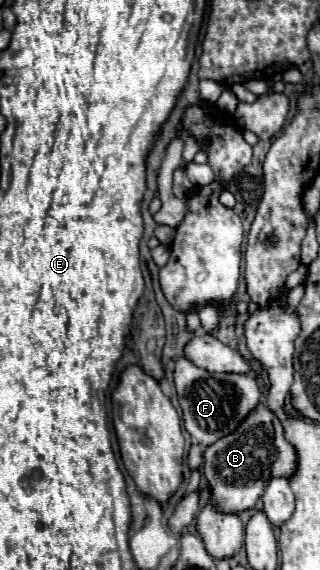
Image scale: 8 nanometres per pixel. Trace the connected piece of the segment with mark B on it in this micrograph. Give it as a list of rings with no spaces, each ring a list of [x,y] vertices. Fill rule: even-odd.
[[[260,403],[260,411],[256,415],[248,415],[244,423],[224,439],[218,439],[212,447],[204,449],[204,475],[208,479],[212,501],[224,513],[236,513],[242,509],[250,509],[258,503],[272,475],[292,477],[292,463],[296,463],[296,455],[292,455],[292,447],[284,439],[284,433],[274,423],[280,423],[272,411],[268,411],[266,403]]]

